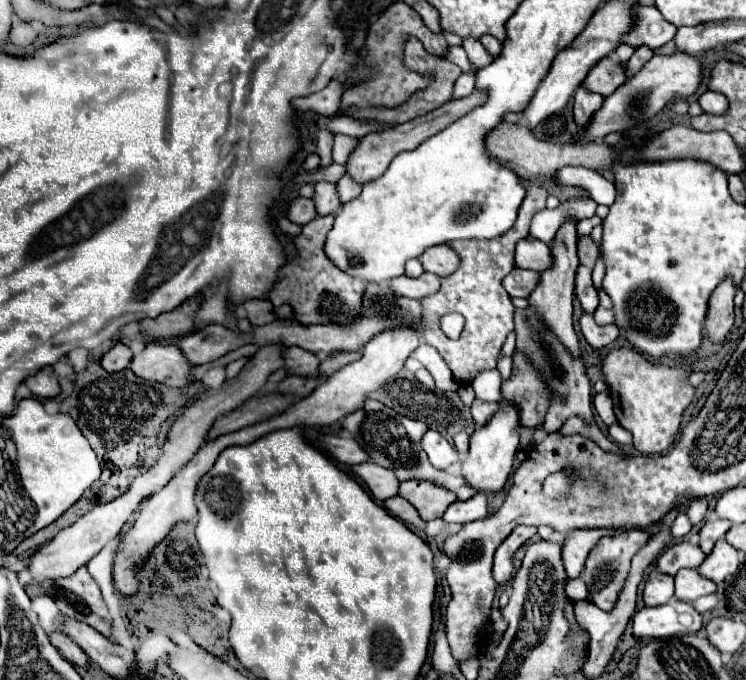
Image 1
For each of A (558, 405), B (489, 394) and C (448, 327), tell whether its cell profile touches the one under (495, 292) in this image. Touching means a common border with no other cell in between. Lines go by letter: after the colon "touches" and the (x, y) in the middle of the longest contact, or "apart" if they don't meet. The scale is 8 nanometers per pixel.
A: touches (513, 319)
B: touches (481, 371)
C: touches (442, 329)

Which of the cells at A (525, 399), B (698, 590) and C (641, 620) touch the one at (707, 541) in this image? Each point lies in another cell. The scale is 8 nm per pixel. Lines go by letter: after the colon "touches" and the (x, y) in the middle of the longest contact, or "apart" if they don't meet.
A: apart
B: apart
C: apart

